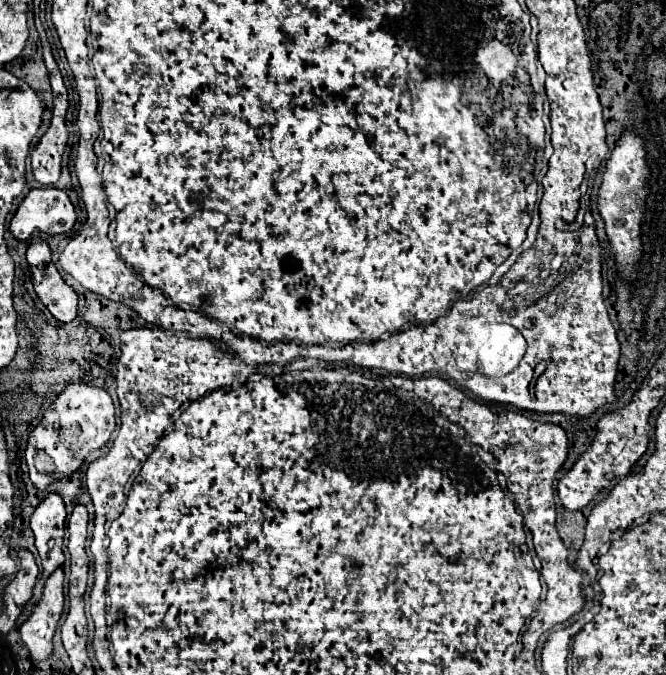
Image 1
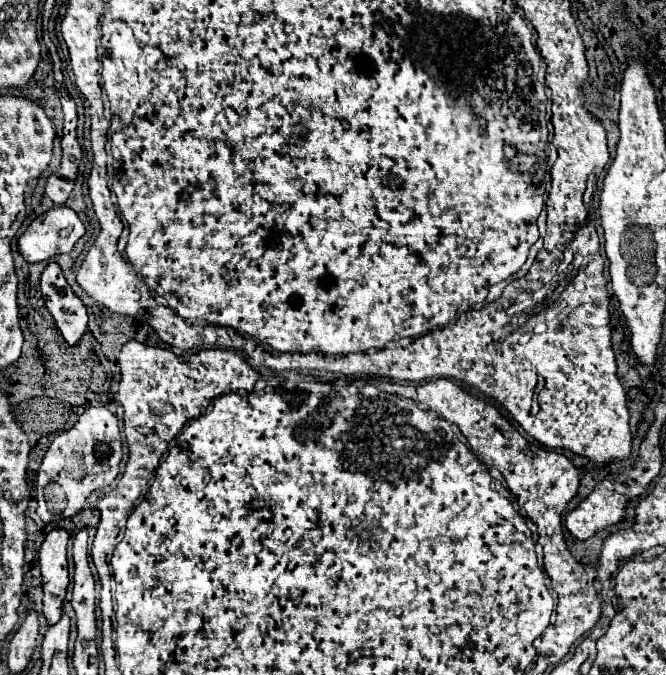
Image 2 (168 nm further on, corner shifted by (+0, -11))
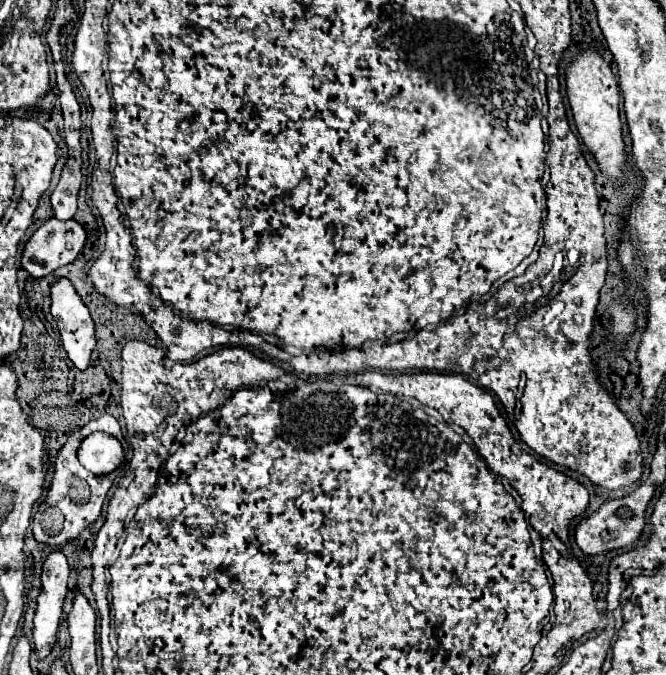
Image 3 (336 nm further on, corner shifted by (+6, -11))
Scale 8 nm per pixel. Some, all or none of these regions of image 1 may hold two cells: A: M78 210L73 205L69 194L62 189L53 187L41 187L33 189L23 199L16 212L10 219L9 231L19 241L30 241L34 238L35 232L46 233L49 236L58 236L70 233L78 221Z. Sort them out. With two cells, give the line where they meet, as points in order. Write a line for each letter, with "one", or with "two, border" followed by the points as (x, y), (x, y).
A: one

